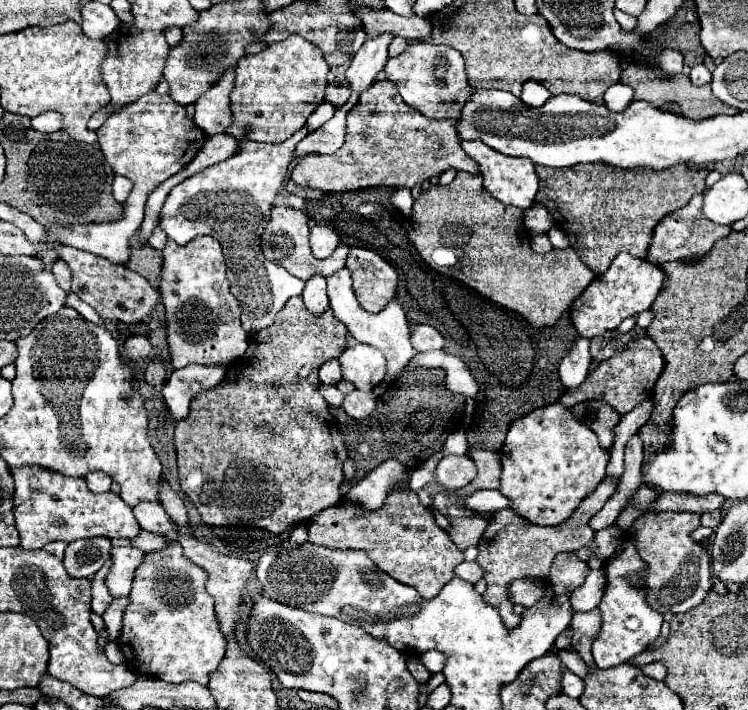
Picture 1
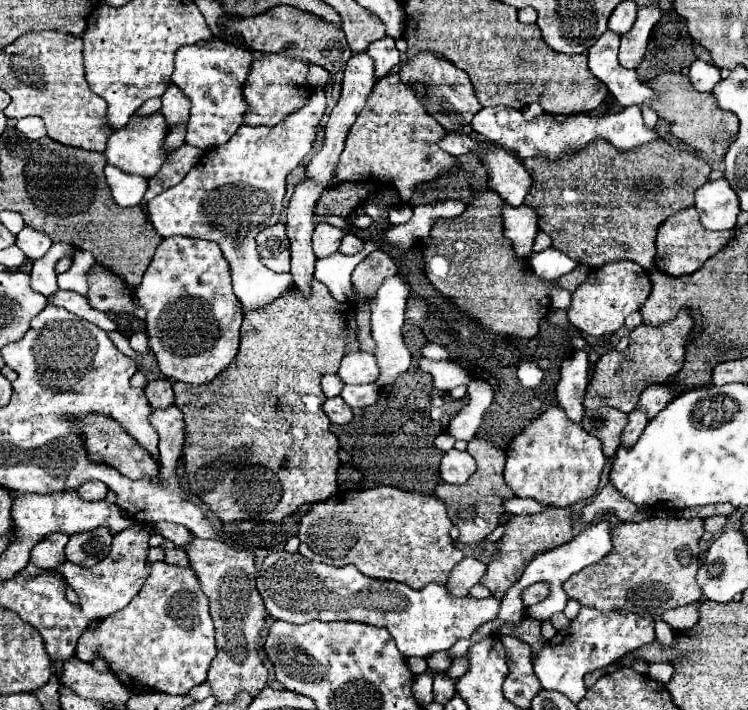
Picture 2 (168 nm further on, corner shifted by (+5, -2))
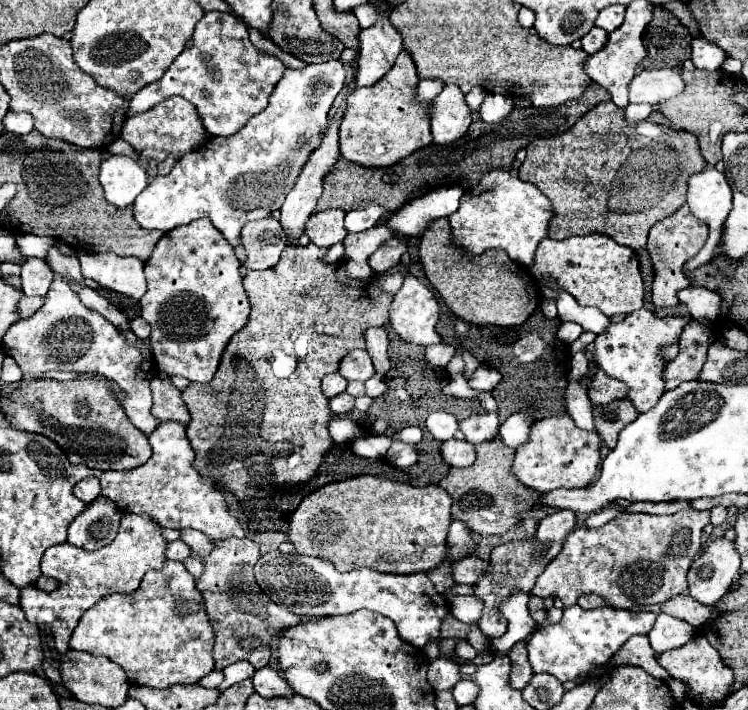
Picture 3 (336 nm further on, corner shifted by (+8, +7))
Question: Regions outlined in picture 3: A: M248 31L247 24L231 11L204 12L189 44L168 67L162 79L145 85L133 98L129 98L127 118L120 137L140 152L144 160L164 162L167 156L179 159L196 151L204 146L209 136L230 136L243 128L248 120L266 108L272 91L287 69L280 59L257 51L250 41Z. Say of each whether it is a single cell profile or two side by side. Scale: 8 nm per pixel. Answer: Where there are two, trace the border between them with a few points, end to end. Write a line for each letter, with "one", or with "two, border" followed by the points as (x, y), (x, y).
A: two, border (127, 117), (154, 106), (164, 98), (179, 95), (195, 108), (203, 128), (209, 135)

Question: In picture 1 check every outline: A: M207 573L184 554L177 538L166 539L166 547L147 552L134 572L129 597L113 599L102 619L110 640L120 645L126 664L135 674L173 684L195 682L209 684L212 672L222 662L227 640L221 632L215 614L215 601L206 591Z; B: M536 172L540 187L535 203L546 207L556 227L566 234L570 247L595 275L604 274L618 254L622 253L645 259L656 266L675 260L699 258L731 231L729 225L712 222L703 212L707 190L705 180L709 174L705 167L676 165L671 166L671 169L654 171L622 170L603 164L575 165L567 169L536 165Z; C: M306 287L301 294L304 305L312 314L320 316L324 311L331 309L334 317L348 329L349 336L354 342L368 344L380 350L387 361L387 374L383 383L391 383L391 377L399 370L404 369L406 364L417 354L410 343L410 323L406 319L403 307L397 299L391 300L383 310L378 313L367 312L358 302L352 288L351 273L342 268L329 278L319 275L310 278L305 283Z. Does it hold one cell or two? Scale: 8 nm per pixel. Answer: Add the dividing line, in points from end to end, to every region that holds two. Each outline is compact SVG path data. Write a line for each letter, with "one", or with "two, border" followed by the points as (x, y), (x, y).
A: two, border (129, 597), (123, 610), (122, 627), (117, 640)
B: two, border (704, 193), (696, 193), (682, 207), (668, 213), (653, 228), (645, 258)
C: two, border (327, 278), (325, 280), (325, 292), (328, 297), (329, 308)

